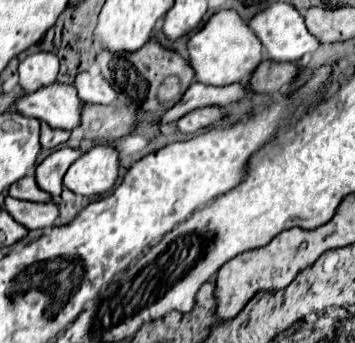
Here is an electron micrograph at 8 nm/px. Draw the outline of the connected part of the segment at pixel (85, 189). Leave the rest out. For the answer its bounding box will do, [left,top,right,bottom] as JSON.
[63,144,119,196]

